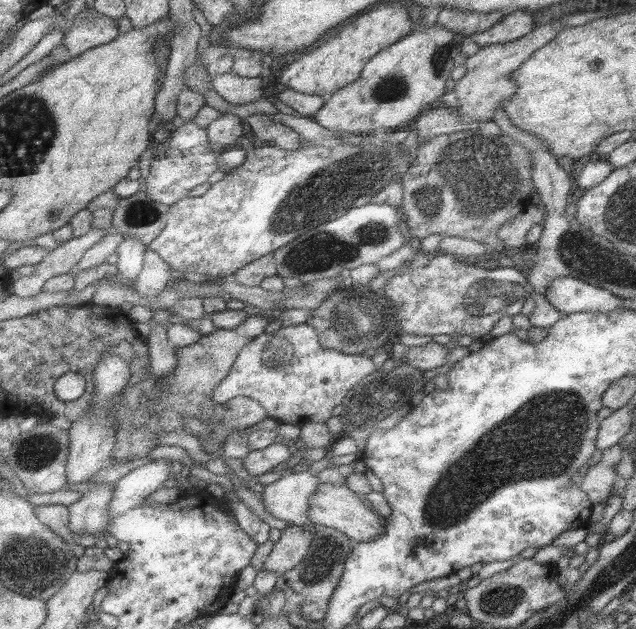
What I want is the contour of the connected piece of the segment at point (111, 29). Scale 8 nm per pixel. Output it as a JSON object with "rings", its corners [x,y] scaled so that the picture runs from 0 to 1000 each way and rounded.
{"rings":[[[151,25],[142,30],[121,30],[118,38],[99,56],[99,72],[108,91],[119,91],[137,78],[173,68],[187,54],[184,38],[173,27]]]}

